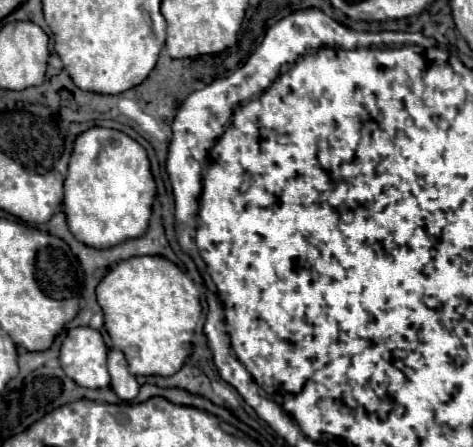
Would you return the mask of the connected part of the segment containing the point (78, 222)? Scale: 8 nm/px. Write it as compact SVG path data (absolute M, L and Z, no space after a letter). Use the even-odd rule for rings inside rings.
M91 127L75 139L75 149L65 177L65 215L77 241L107 249L147 231L155 181L145 149L117 129Z

